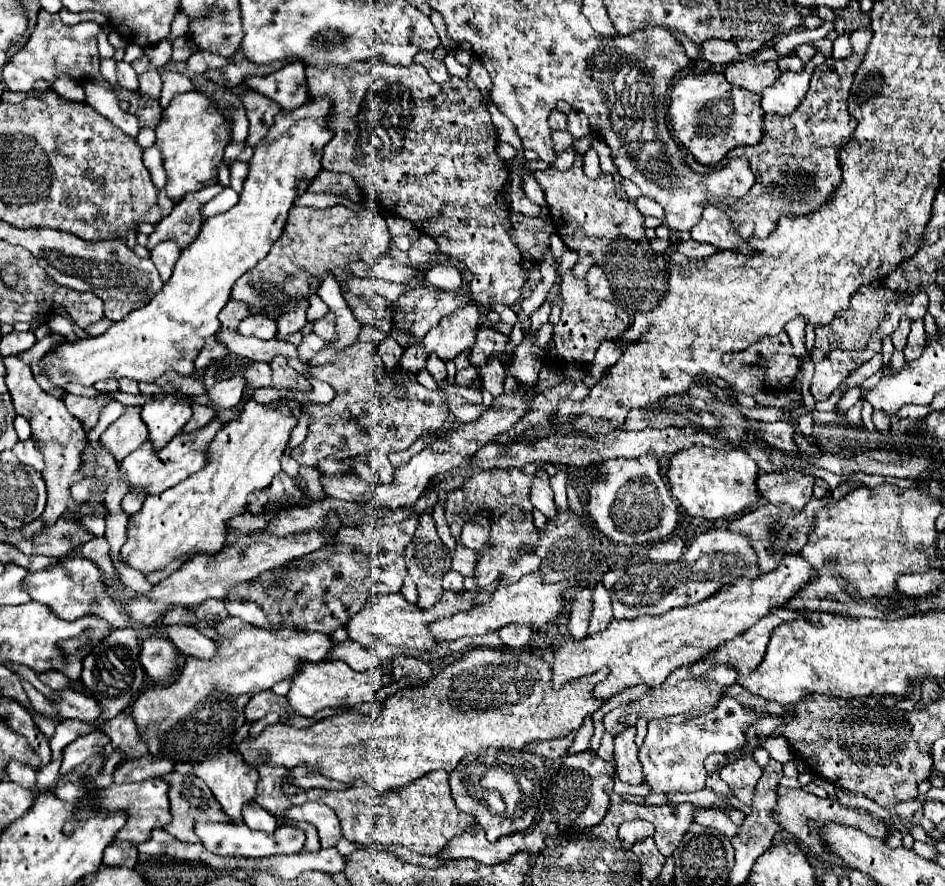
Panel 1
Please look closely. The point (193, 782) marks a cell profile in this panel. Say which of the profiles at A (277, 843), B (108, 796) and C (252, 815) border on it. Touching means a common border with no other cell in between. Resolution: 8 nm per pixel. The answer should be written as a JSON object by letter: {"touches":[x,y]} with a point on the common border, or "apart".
{"A":{"touches":[205,820]},"B":{"touches":[168,800]},"C":"apart"}

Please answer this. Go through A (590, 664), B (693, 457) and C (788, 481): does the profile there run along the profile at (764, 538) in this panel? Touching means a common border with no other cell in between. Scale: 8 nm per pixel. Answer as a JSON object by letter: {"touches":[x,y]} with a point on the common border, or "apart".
{"A":{"touches":[778,561]},"B":{"touches":[744,512]},"C":{"touches":[804,505]}}

